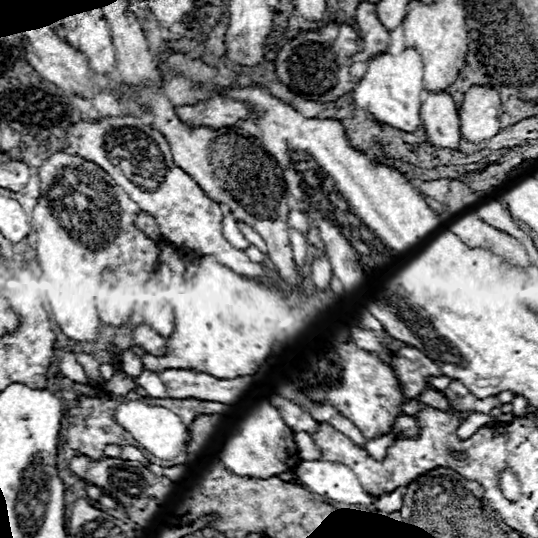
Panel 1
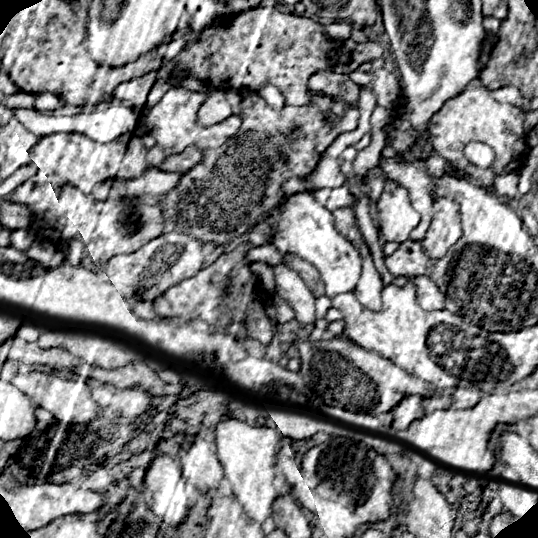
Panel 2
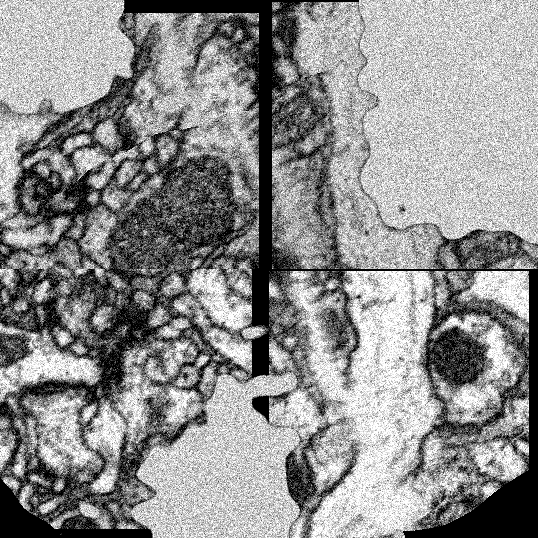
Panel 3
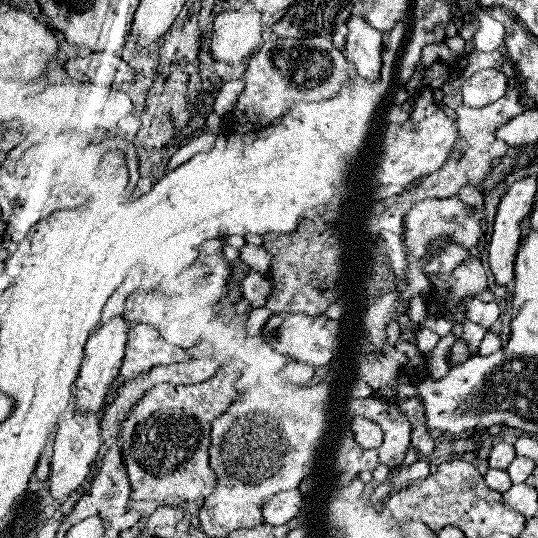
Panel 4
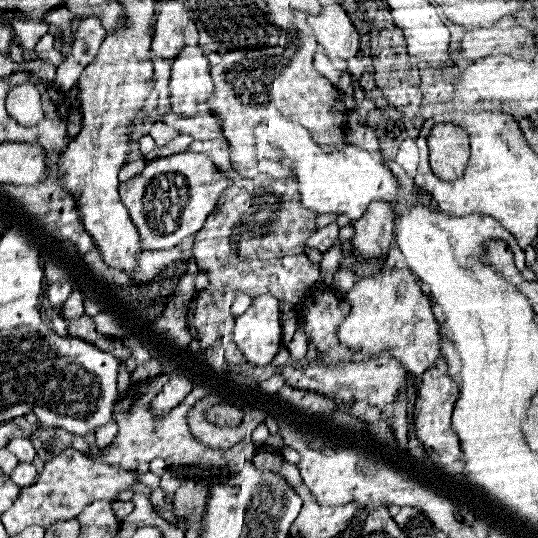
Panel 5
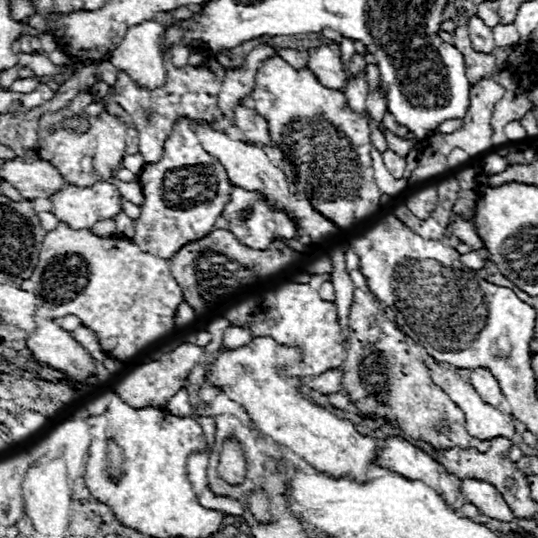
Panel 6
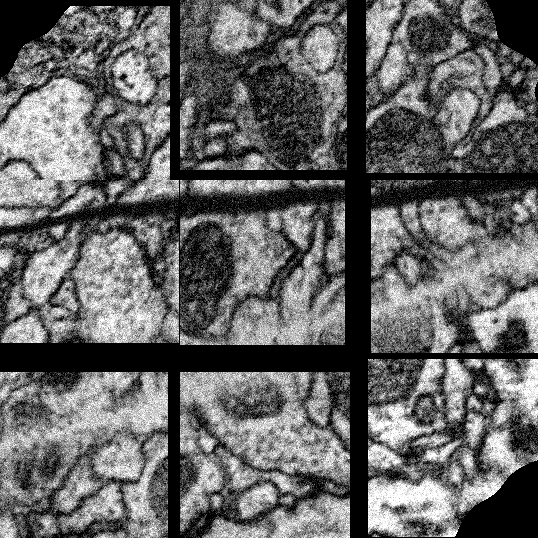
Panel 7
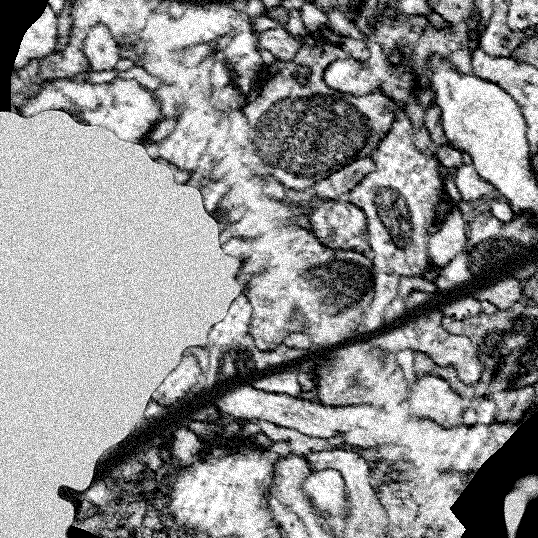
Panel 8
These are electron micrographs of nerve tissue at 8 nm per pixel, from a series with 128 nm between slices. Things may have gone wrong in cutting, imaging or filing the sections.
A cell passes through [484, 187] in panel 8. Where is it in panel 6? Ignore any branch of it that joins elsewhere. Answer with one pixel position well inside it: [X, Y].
[140, 55]

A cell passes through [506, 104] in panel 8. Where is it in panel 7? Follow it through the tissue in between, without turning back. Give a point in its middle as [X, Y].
[520, 342]

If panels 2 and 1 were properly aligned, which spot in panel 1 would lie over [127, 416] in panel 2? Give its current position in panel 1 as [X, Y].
[495, 170]

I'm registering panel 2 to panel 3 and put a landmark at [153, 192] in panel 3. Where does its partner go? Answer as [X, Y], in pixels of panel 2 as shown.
[210, 154]

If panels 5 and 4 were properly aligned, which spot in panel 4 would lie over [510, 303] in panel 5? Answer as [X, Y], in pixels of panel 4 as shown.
[25, 297]

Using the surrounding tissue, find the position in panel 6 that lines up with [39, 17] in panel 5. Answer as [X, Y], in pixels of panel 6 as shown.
[14, 37]

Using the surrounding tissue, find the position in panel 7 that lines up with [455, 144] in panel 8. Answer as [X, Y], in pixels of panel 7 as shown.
[299, 495]

